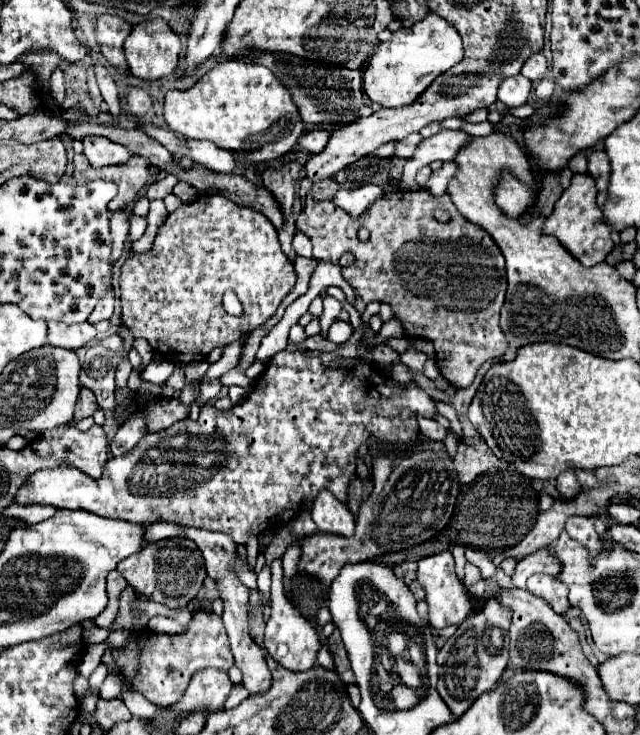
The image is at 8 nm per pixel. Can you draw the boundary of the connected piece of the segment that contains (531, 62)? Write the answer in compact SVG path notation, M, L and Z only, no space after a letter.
M543 53L531 55L531 57L525 61L523 69L521 69L521 73L523 73L527 79L531 79L531 81L543 79L543 77L545 77L545 71L547 71L547 63L545 63Z

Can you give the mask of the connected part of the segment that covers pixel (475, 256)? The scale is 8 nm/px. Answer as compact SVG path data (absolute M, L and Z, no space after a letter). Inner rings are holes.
M395 191L379 197L359 219L351 219L341 207L337 207L331 199L313 201L307 199L307 207L303 207L297 229L307 233L313 243L313 255L319 261L339 263L345 251L355 253L355 263L351 267L343 267L341 273L349 281L353 289L361 295L365 303L379 301L389 303L393 307L395 317L403 321L407 337L429 339L437 351L437 367L441 375L457 389L465 389L473 383L477 369L485 361L495 361L503 357L507 351L505 335L499 327L499 309L505 301L507 277L505 277L505 257L501 249L495 245L491 235L477 225L471 225L453 205L449 193L439 199L425 191ZM441 207L449 211L451 219L447 223L439 223L433 217L433 211ZM359 227L367 227L371 237L367 243L361 243L357 237Z

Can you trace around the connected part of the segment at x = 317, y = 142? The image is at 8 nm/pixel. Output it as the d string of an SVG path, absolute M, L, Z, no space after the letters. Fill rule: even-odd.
M309 129L303 131L301 137L297 139L297 145L309 153L321 153L321 149L325 149L329 141L329 133L321 131L321 129Z

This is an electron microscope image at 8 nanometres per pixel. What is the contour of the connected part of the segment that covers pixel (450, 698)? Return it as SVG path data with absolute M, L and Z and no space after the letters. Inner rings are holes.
M489 599L485 601L483 609L471 613L467 621L457 627L443 649L439 649L437 663L441 673L437 691L455 719L461 717L479 695L491 691L509 665L509 619L509 609L499 605L499 601L495 599Z

